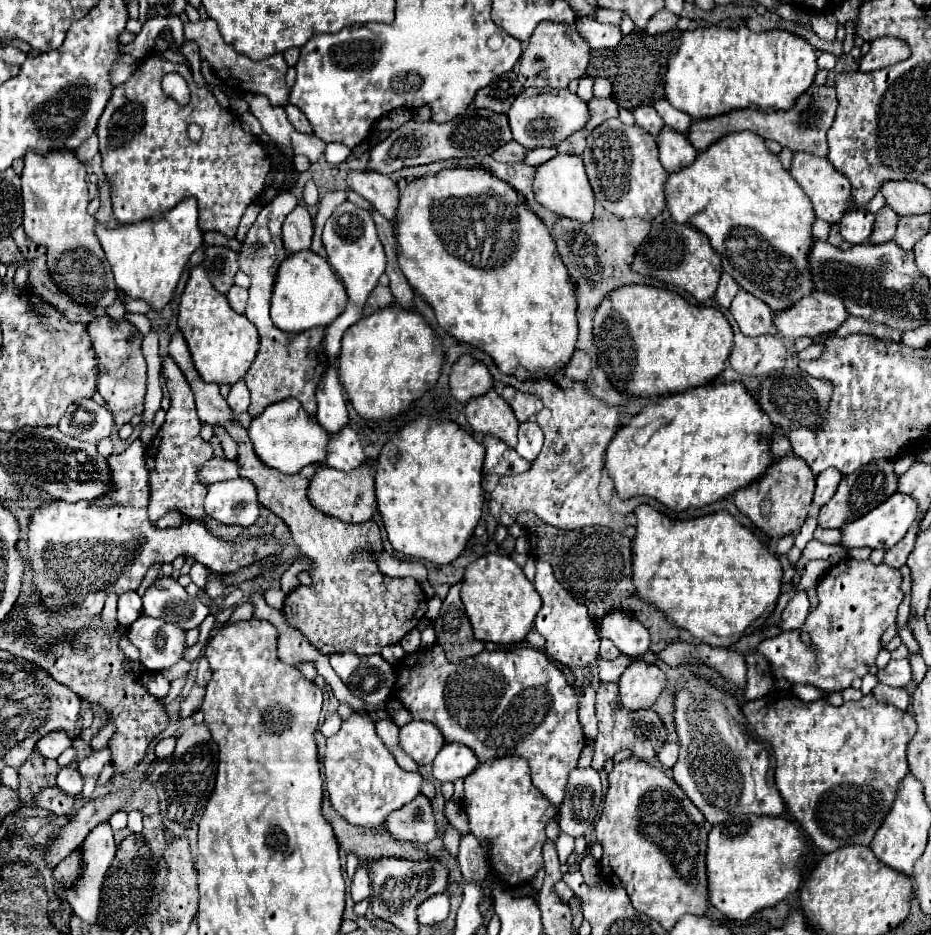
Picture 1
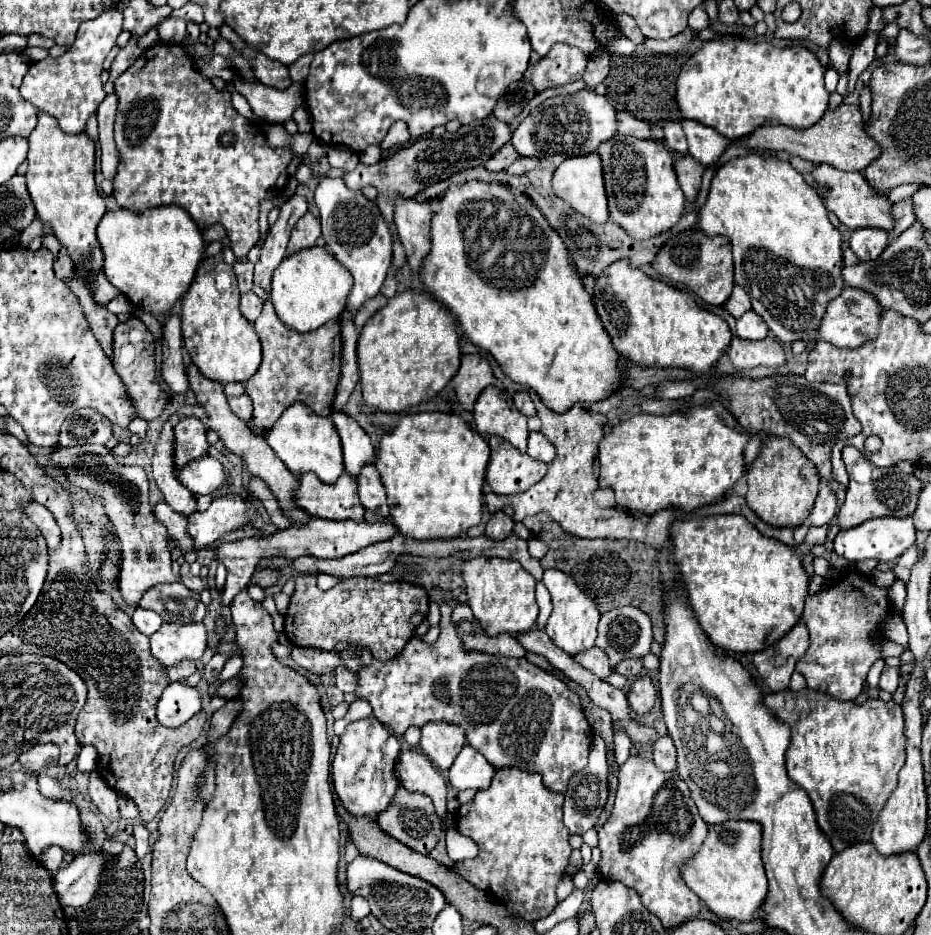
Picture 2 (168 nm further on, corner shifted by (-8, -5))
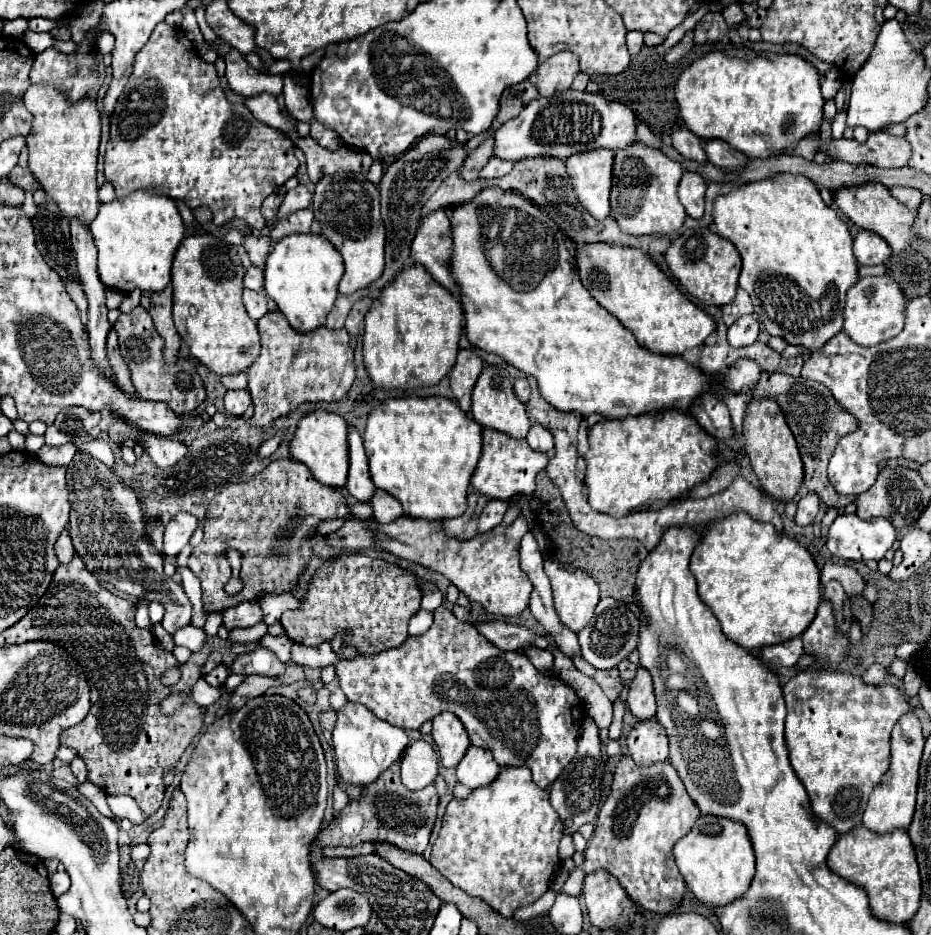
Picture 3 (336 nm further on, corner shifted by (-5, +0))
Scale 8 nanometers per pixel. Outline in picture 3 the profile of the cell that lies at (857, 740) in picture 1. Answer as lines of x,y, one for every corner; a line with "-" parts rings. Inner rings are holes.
804,670
800,676
790,678
782,692
788,706
786,746
790,750
790,764
808,790
812,812
838,834
846,834
862,824
868,796
890,768
890,734
894,724
904,712
914,708
894,686
870,686
858,676
836,670

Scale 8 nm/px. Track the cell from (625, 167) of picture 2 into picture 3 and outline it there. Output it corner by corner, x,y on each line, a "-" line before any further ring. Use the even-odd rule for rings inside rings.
640,142
616,150
610,206
612,206
612,216
616,218
620,230
632,236
676,232
686,220
684,206
676,196
682,172
684,170
678,162
670,160
664,152
644,146

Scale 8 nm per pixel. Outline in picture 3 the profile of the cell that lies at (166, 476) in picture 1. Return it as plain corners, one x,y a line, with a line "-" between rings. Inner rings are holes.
172,286
162,290
162,294
152,294
150,316
154,320
158,334
164,338
164,344
166,344
162,350
164,362
176,364
178,352
180,352
180,336
172,322

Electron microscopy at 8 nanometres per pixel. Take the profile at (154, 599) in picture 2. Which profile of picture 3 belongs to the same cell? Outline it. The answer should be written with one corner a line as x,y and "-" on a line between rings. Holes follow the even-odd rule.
78,450
72,466
68,468
68,492
70,492
70,524
68,532
76,552
84,558
86,568
96,574
100,582
114,584
116,590
130,598
146,598
148,602
160,602
166,610
162,626
166,632
174,632
180,626
190,624
192,602
184,588
176,584
162,570
162,554
142,538
142,512
136,494
120,482
106,464

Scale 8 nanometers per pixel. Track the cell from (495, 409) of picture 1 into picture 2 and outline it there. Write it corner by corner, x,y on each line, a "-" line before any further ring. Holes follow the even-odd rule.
489,385
481,391
473,409
473,423
481,435
499,435
525,453
529,435
527,417
509,405
499,387

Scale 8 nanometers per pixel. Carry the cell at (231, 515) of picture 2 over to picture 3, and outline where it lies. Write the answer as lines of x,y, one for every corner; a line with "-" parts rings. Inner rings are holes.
178,512
164,528
164,554
176,556
192,538
200,520
190,512

